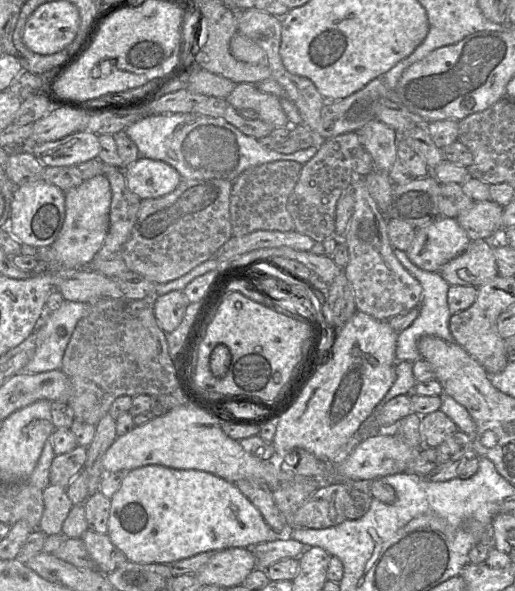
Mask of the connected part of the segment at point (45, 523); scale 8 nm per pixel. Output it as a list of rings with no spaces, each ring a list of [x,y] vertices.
[[[49,484],[43,490],[44,511],[38,529],[47,535],[62,533],[63,523],[73,507],[66,489]]]

